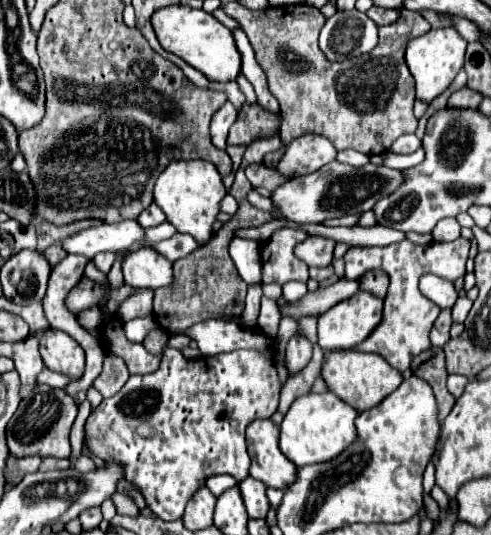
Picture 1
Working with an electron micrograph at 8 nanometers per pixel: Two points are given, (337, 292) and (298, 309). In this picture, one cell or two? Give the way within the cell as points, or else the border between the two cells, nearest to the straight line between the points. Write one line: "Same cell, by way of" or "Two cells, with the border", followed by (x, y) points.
Same cell, by way of (317, 302)

